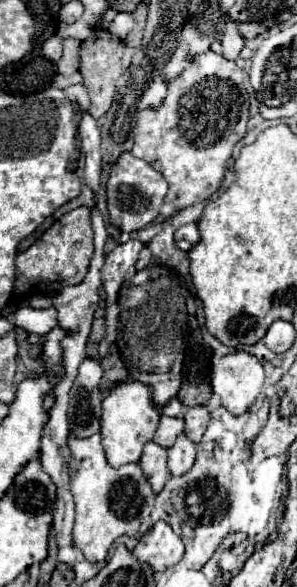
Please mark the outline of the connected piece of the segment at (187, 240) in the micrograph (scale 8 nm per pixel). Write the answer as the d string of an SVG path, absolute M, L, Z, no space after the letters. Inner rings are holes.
M184 225L180 227L176 233L174 233L174 239L176 239L176 245L182 249L182 251L190 251L194 245L198 245L200 241L200 233L198 233L198 227L196 225Z

